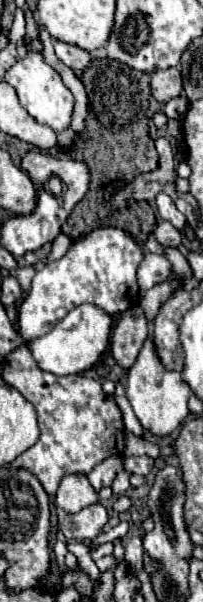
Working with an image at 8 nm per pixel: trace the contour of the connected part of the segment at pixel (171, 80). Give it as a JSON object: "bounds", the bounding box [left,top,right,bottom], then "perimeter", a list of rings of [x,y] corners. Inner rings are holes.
{"bounds":[151,69,183,103],"perimeter":[[[157,69],[151,75],[151,93],[159,103],[167,103],[175,97],[179,97],[183,91],[181,73],[179,69]]]}

